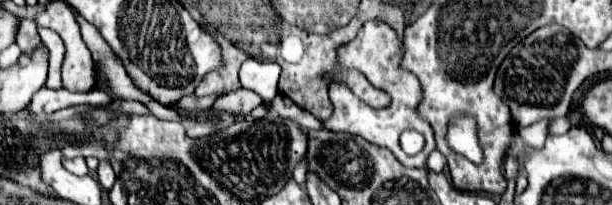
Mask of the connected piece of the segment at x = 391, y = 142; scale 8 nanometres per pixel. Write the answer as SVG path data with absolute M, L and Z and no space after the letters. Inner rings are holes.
M369 20L365 22L357 36L349 42L337 48L337 64L341 64L341 68L345 70L359 70L363 76L367 76L367 80L385 90L391 96L391 106L389 108L371 108L369 104L365 104L363 100L359 100L343 82L331 80L329 82L329 98L333 102L333 114L329 120L321 122L323 128L333 130L333 132L349 132L349 134L359 134L365 140L369 140L371 144L379 144L383 148L389 148L403 166L407 168L425 168L427 170L427 156L435 150L435 140L433 140L433 130L431 126L421 120L415 112L419 100L421 100L421 84L417 80L417 76L413 72L403 70L401 66L403 60L403 52L401 52L401 40L395 34L395 30L381 22L381 20ZM405 128L413 128L417 132L421 132L425 136L425 148L423 152L419 152L417 156L407 156L401 146L399 146L399 134Z

